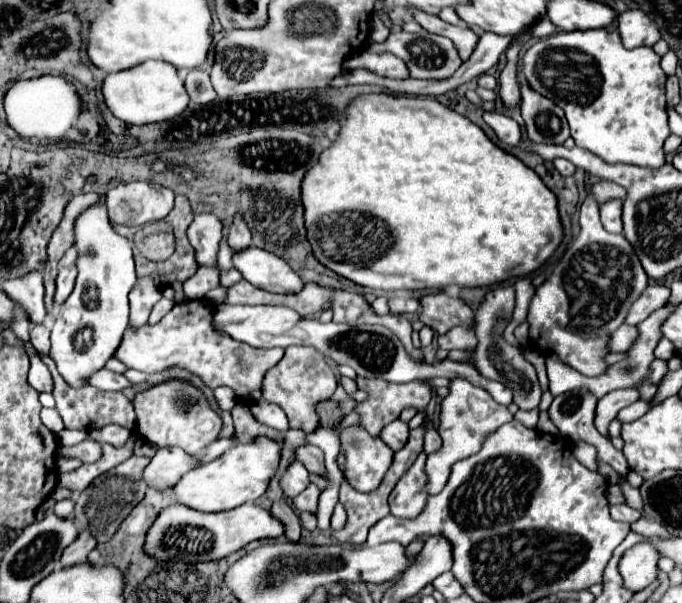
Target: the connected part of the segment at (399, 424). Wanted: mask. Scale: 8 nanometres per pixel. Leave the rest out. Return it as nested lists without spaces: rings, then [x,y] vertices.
[[[393,421],[393,423],[389,423],[389,425],[385,425],[385,429],[381,431],[381,435],[379,435],[393,451],[399,451],[405,443],[407,443],[407,437],[409,437],[409,427],[407,427],[407,423],[403,423],[403,421]]]

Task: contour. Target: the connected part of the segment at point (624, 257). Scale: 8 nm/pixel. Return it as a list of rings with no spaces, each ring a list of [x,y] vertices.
[[[589,193],[581,205],[581,233],[579,237],[571,243],[571,247],[565,251],[565,255],[559,259],[555,265],[551,277],[537,289],[531,305],[529,305],[529,315],[527,321],[531,325],[529,337],[531,341],[545,353],[557,353],[563,363],[571,365],[579,373],[585,375],[599,375],[607,369],[603,363],[603,355],[607,355],[607,341],[611,331],[615,331],[623,321],[637,297],[643,293],[647,287],[647,275],[643,273],[643,267],[631,247],[631,243],[623,235],[613,235],[601,229],[599,221],[599,207],[593,195]]]

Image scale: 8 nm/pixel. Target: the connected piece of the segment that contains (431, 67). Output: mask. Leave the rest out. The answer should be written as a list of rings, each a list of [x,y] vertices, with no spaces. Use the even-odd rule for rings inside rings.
[[[425,29],[419,33],[405,33],[405,31],[391,31],[383,43],[377,43],[377,53],[393,53],[405,61],[415,79],[447,79],[461,67],[461,57],[455,45],[441,35],[431,35]]]

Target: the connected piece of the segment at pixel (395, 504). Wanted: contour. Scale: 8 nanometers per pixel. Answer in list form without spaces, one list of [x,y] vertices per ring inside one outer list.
[[[419,453],[417,461],[405,471],[405,477],[401,477],[401,481],[391,491],[391,495],[389,495],[391,515],[403,517],[403,519],[413,519],[423,511],[425,499],[427,499],[427,495],[423,493],[425,459],[427,459],[427,455]]]

